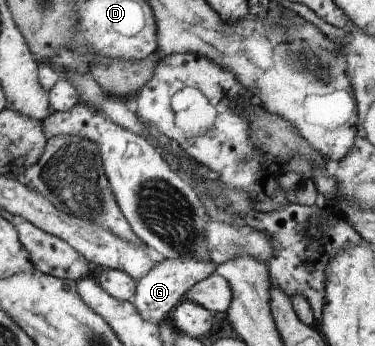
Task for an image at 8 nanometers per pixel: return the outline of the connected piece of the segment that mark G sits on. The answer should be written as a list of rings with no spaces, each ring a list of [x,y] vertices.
[[[164,258],[155,263],[153,269],[144,278],[137,281],[132,304],[140,312],[142,319],[154,324],[160,324],[170,318],[171,311],[184,299],[188,289],[199,281],[216,273],[217,264],[210,260],[170,259]]]

